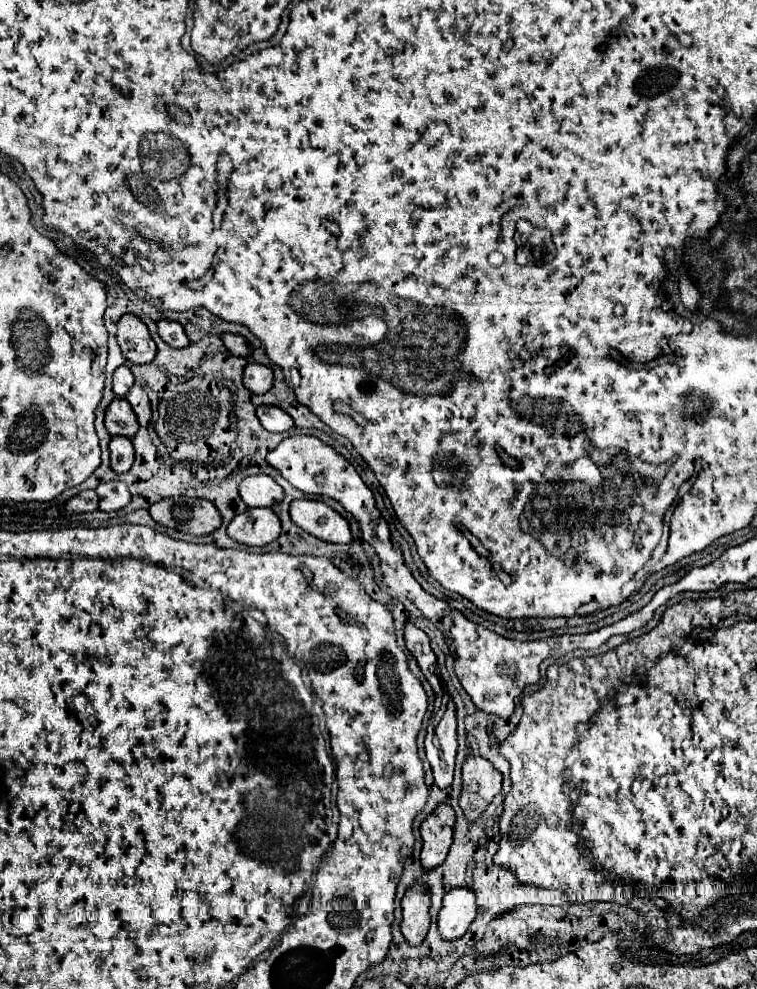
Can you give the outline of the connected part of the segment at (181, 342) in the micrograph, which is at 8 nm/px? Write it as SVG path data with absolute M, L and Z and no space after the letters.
M161 319L157 321L159 327L159 337L169 343L171 347L185 347L189 345L189 339L185 337L185 331L181 329L181 323L171 321L171 319Z

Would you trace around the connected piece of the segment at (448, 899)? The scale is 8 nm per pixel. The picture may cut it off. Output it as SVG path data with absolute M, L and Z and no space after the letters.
M457 887L451 889L443 897L443 907L439 911L439 933L451 941L457 937L463 937L465 931L469 929L471 921L475 919L477 913L477 903L475 903L475 893L467 887Z

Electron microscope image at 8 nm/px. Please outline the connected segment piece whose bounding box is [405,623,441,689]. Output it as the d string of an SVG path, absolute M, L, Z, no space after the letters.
M405 623L405 645L411 655L417 659L423 675L431 681L433 689L441 689L441 681L437 675L437 659L429 645L429 637L411 623Z

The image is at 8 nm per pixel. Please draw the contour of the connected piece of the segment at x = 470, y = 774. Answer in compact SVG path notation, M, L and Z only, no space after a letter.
M469 755L463 763L463 791L459 797L459 805L465 813L467 821L475 821L481 817L485 807L493 801L497 793L501 793L503 775L481 755Z

